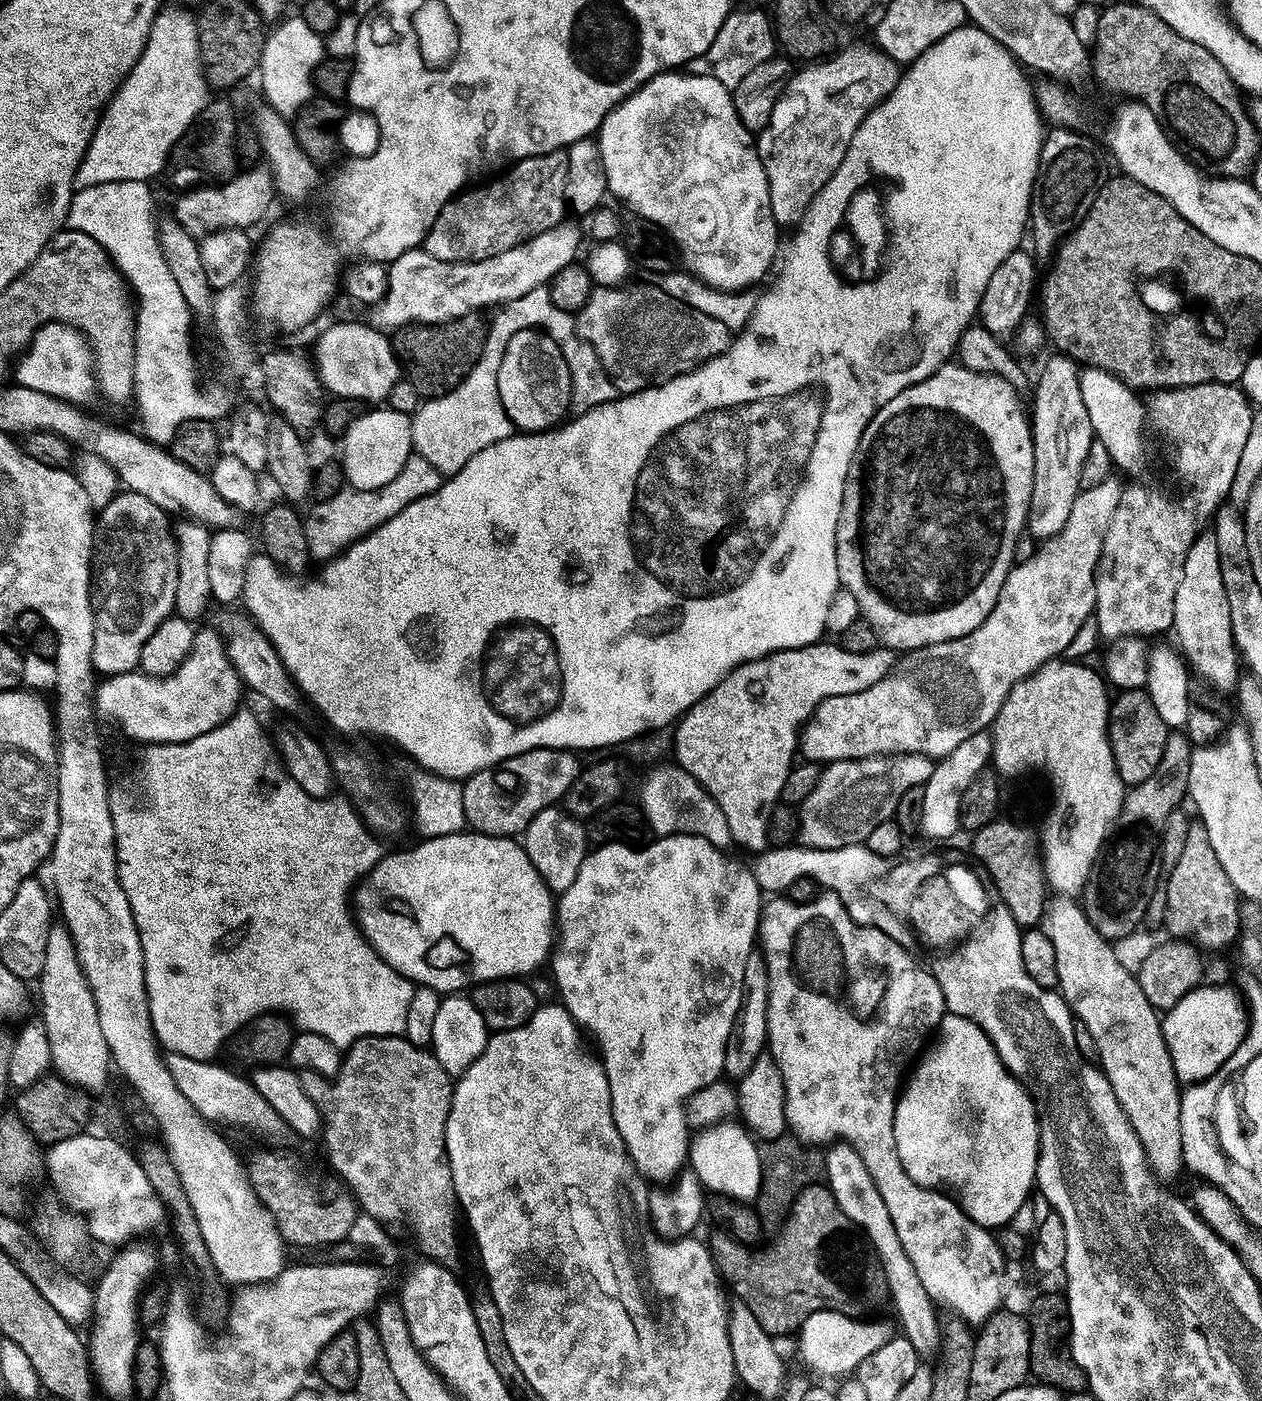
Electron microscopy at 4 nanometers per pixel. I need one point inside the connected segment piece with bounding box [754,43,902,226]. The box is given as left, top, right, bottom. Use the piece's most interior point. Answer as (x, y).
(810, 128)

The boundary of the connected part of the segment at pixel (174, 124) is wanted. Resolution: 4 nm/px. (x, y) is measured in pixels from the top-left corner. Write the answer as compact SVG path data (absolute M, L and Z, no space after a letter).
M167 8L157 13L138 62L101 112L99 124L76 171L74 184L77 189L98 183L151 181L152 177L165 169L168 153L185 130L197 121L201 109L205 106L208 86L201 67L197 19L193 13L178 8Z

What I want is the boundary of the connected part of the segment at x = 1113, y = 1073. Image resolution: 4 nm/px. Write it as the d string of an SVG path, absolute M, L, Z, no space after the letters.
M1056 898L1047 905L1042 927L1048 933L1050 942L1054 942L1054 958L1058 958L1058 991L1072 1010L1073 1017L1084 1024L1094 1038L1097 1048L1098 1067L1114 1090L1114 1098L1118 1098L1118 1106L1126 1114L1134 1134L1138 1134L1138 1142L1142 1142L1142 1150L1152 1167L1157 1180L1168 1182L1185 1167L1182 1150L1181 1123L1179 1106L1182 1085L1174 1074L1174 1062L1170 1062L1170 1050L1166 1046L1164 1026L1157 1008L1147 1001L1137 977L1124 969L1122 961L1109 941L1094 930L1094 926L1086 918L1083 907L1068 898Z

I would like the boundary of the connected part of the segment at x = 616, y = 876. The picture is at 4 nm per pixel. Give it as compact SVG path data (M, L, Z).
M661 836L643 846L604 842L593 847L585 856L578 870L578 878L574 878L570 890L559 893L558 903L555 905L558 939L554 944L550 969L552 968L552 976L556 979L556 988L560 991L559 999L577 1025L587 1035L589 1032L600 1047L598 1056L610 1086L612 1113L618 1126L618 1134L622 1134L624 1145L630 1158L636 1163L636 1169L649 1182L671 1181L685 1167L690 1143L690 1121L686 1105L695 1092L702 1090L702 1086L712 1084L724 1076L726 1038L730 1038L734 1018L740 1009L742 974L746 974L748 955L753 952L758 940L762 890L751 867L747 863L739 864L738 861L731 860L728 855L727 851L714 847L701 836Z

